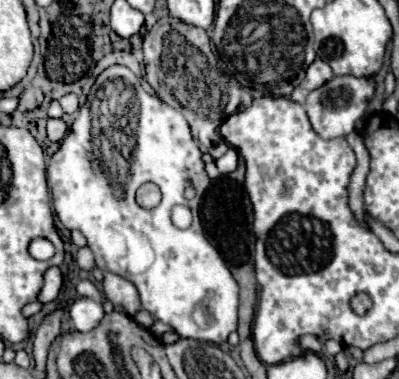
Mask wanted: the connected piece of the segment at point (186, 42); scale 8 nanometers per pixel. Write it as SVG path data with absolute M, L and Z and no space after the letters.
M164 16L152 26L152 30L146 32L142 50L146 66L144 78L148 80L148 84L154 88L160 100L180 110L180 114L188 120L192 134L200 142L200 146L214 160L218 160L228 150L228 144L218 134L218 128L230 114L240 108L242 88L234 86L230 78L220 70L208 32L186 24L180 18Z

